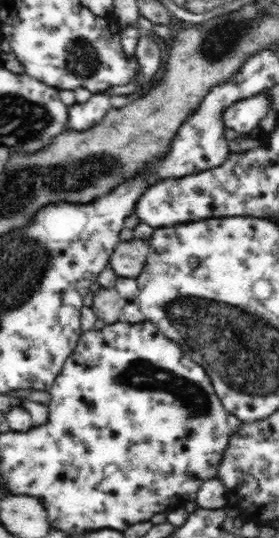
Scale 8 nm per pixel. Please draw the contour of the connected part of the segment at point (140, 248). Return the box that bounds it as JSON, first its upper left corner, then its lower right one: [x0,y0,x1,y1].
[108,237,151,278]

